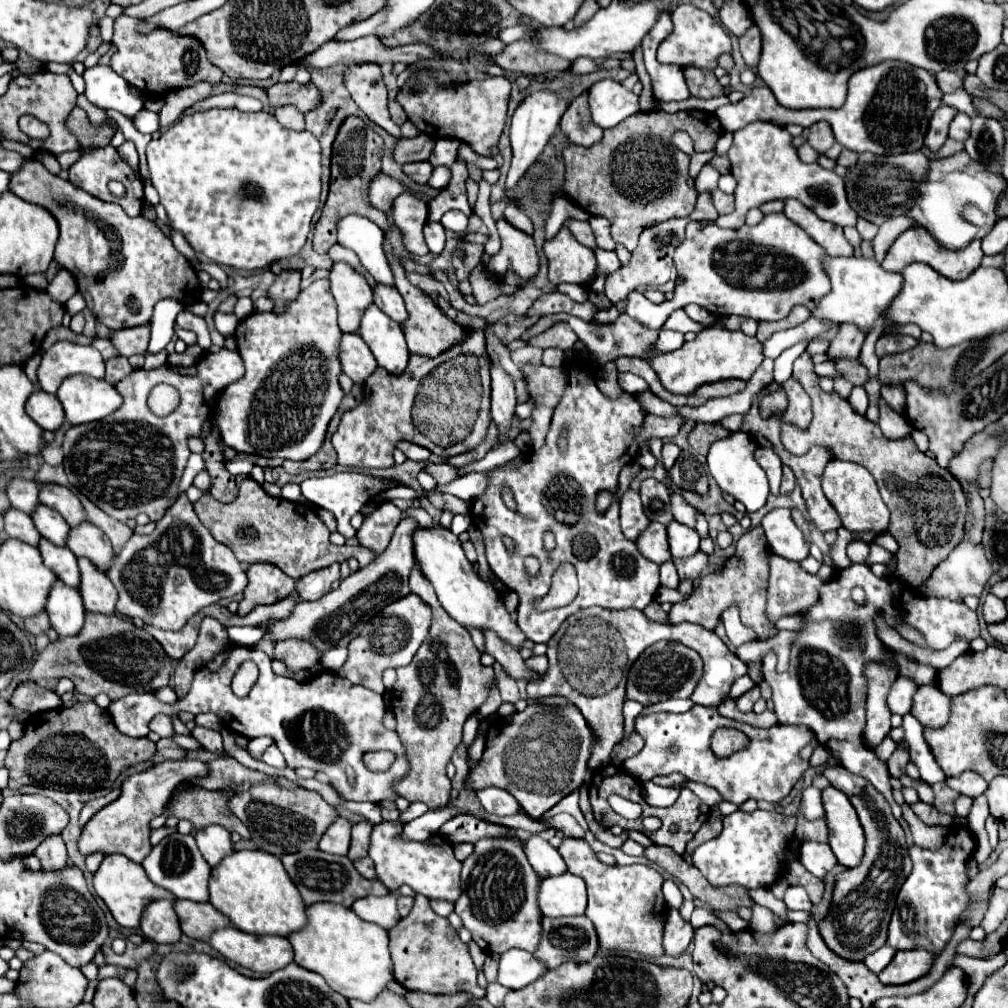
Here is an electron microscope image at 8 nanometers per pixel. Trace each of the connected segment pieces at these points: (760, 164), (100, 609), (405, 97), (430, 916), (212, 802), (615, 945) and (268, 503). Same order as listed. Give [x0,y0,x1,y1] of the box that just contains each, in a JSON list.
[[715,121,857,229],[79,559,117,615],[397,71,511,155],[389,895,485,997],[167,789,251,839],[557,839,667,957],[193,479,373,579]]

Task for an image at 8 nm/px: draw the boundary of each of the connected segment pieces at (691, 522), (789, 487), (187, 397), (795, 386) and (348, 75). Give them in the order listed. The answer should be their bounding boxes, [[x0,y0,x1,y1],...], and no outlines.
[[671,493,695,527],[781,465,795,495],[63,347,245,521],[783,377,813,429],[345,63,401,139]]

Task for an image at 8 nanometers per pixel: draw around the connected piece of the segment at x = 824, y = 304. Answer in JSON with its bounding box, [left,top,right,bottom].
[811,257,903,333]

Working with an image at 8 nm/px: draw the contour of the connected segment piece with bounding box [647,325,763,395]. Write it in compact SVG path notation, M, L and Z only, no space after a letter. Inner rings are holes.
M711 325L709 329L703 329L703 335L697 335L693 341L685 342L681 348L666 354L657 353L653 359L647 361L653 365L667 391L687 395L705 383L721 379L747 381L761 365L763 355L757 337L749 337L741 331L731 331L721 325Z

